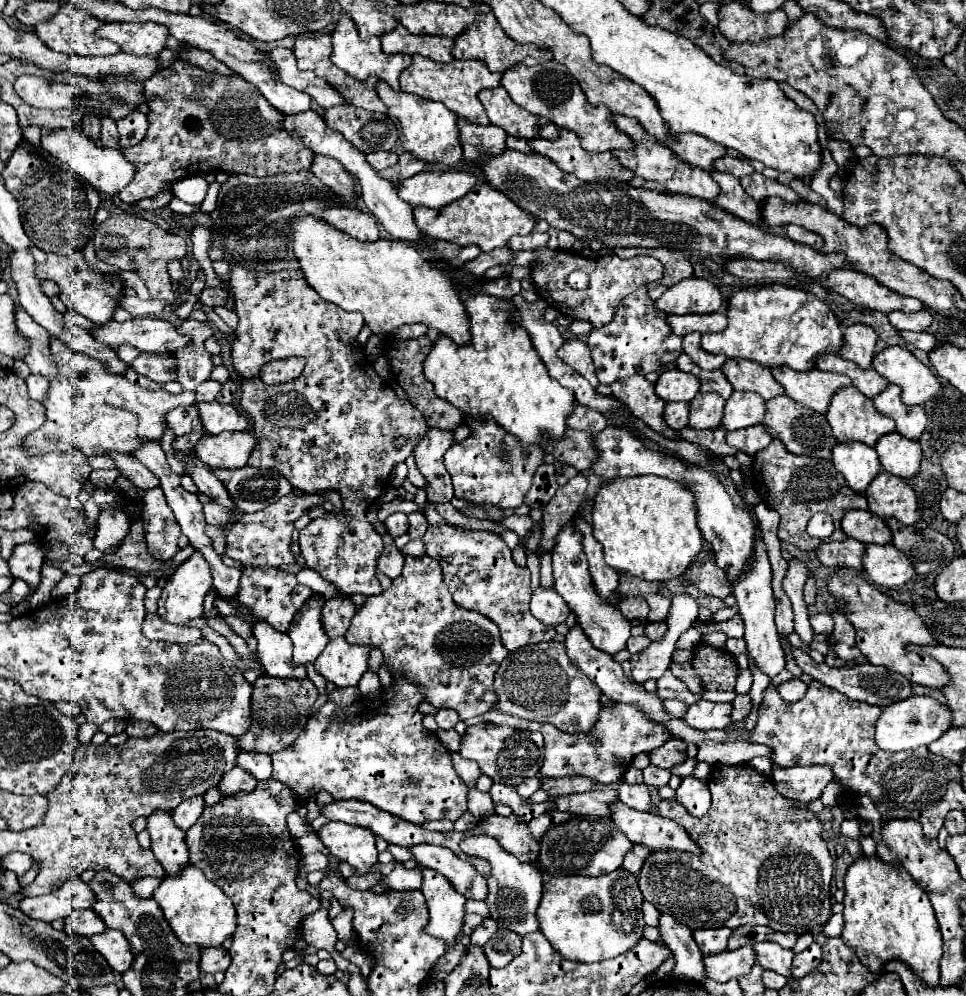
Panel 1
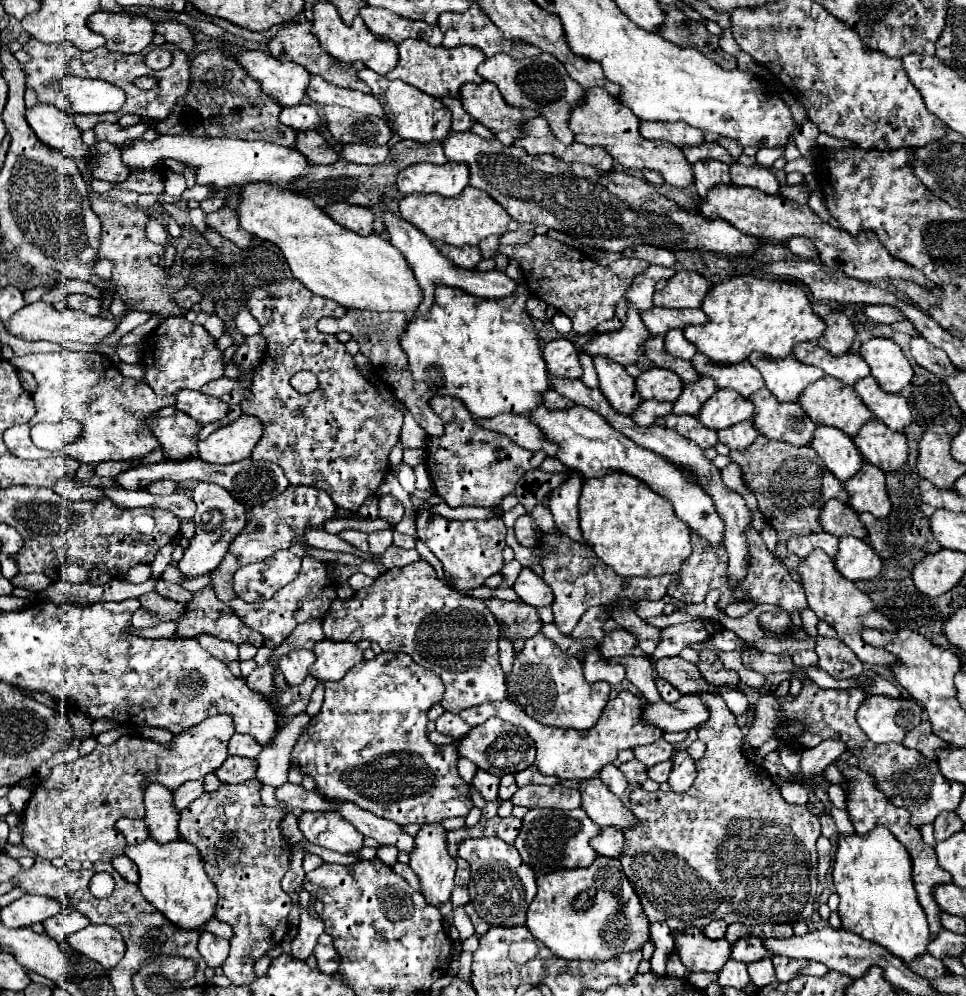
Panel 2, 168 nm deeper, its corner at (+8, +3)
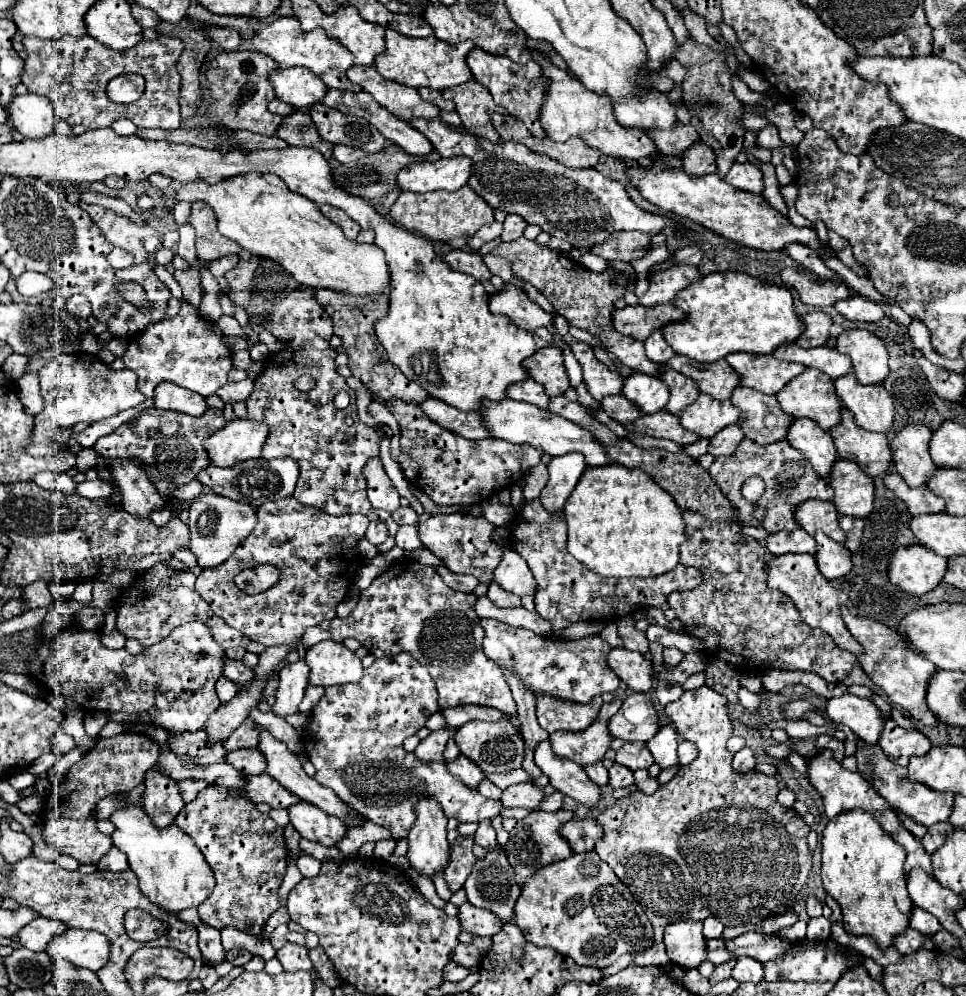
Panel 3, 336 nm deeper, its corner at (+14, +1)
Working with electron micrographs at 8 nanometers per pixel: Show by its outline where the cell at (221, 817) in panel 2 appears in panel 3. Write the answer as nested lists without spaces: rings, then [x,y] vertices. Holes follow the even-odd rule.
[[[208,786],[206,790],[202,790],[202,794],[196,796],[196,800],[186,804],[178,814],[178,828],[194,840],[194,844],[204,854],[216,878],[214,892],[206,902],[202,902],[202,906],[198,906],[198,914],[202,922],[212,928],[234,926],[246,934],[260,936],[266,920],[280,906],[278,888],[286,872],[286,856],[288,856],[284,842],[284,828],[278,826],[268,814],[258,812],[250,800],[242,796],[232,796],[222,786]]]

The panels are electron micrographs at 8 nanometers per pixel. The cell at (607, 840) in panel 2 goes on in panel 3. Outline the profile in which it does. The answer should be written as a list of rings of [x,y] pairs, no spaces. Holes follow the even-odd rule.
[[[574,818],[566,826],[562,826],[562,836],[570,842],[570,848],[576,854],[592,852],[594,844],[602,838],[604,830],[594,818]]]

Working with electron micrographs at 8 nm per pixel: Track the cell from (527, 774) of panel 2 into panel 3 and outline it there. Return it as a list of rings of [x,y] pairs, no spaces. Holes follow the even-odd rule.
[[[524,768],[510,770],[510,772],[504,772],[504,774],[490,774],[490,776],[486,776],[486,778],[490,778],[492,782],[496,782],[502,790],[506,790],[506,788],[512,786],[512,784],[520,784],[520,782],[534,784],[534,778],[532,778],[530,772],[526,772]]]

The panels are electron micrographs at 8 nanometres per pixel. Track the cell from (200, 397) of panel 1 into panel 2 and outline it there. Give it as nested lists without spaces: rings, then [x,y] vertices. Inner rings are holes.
[[[218,378],[218,380],[210,382],[210,384],[206,384],[204,388],[200,388],[200,392],[208,394],[208,396],[220,398],[222,394],[232,392],[232,390],[236,390],[236,388],[240,388],[240,386],[242,386],[242,384],[240,384],[238,380],[232,380],[232,378]]]

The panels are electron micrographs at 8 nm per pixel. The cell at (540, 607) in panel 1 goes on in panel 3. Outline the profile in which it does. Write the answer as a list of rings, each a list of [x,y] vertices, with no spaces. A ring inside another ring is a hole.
[[[504,548],[502,562],[494,570],[494,582],[498,582],[506,592],[512,592],[520,598],[534,596],[534,592],[538,588],[526,562],[510,548]]]

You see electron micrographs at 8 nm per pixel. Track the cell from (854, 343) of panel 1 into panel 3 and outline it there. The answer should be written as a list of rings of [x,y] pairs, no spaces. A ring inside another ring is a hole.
[[[812,310],[804,316],[804,324],[806,324],[806,330],[802,334],[802,342],[798,338],[798,346],[802,346],[802,348],[826,346],[826,342],[830,338],[832,318],[828,314],[824,314],[822,310]]]

